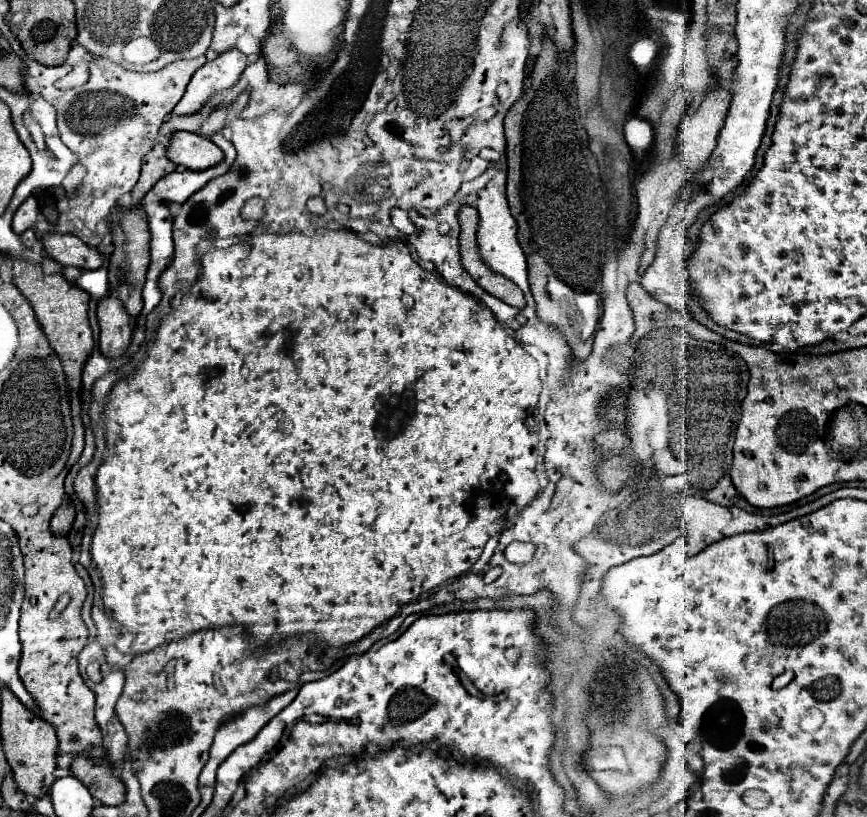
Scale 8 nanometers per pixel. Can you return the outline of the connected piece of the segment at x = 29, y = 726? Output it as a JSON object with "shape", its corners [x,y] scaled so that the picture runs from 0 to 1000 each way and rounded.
{"shape":[[[1,842],[1,852],[3,852],[3,864],[1,864],[3,920],[15,942],[15,952],[29,972],[33,972],[38,977],[47,977],[47,974],[57,972],[59,960],[63,955],[61,952],[63,925],[66,925],[63,891],[54,881],[45,879],[33,867],[29,867],[10,842]]]}

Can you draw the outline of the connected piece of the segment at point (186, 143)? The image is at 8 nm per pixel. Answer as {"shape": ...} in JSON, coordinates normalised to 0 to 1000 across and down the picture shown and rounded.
{"shape":[[[200,162],[190,188],[200,201],[218,208],[236,208],[257,196],[257,186],[243,171],[223,162]]]}

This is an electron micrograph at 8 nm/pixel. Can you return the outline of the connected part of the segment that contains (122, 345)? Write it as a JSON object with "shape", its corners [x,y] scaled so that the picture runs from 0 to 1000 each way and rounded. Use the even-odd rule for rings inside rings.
{"shape":[[[123,360],[112,372],[114,392],[114,426],[123,438],[140,436],[151,416],[151,387],[146,387],[142,372],[130,360]]]}

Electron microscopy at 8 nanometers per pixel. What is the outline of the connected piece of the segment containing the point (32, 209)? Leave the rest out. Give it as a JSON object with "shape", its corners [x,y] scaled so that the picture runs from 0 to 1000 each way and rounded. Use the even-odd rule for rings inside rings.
{"shape":[[[31,242],[17,259],[15,264],[15,282],[17,286],[24,286],[29,284],[31,279],[36,279],[40,274],[40,267],[43,267],[43,259],[45,259],[45,252],[43,252],[43,245],[40,242]]]}

